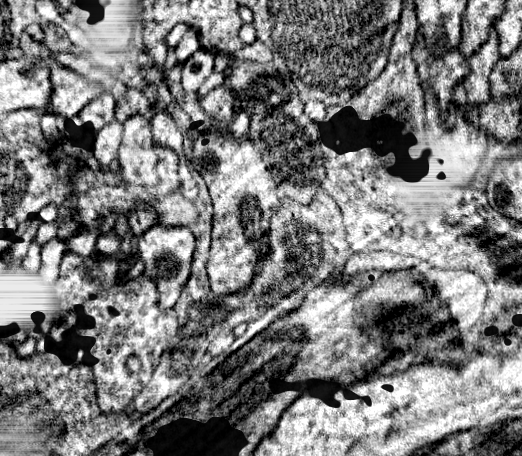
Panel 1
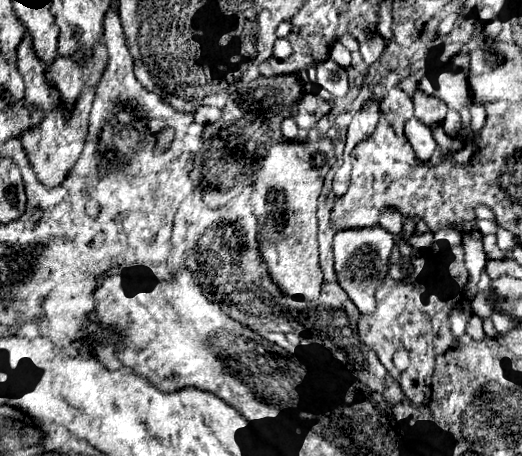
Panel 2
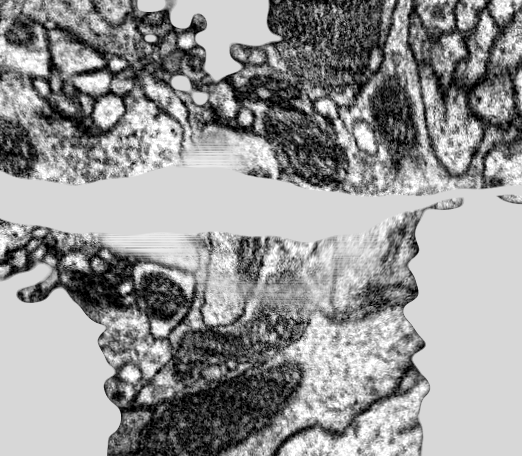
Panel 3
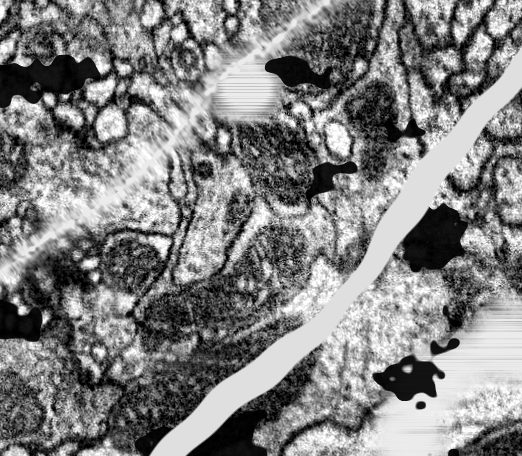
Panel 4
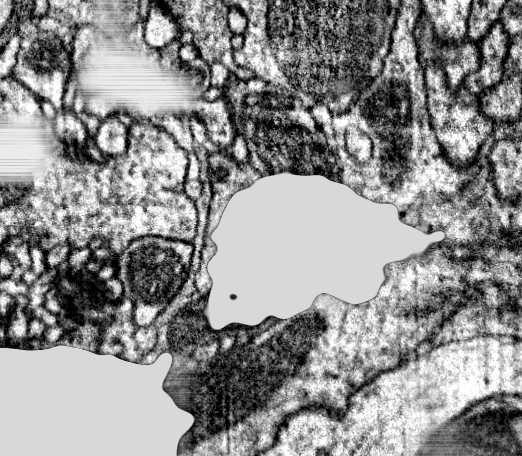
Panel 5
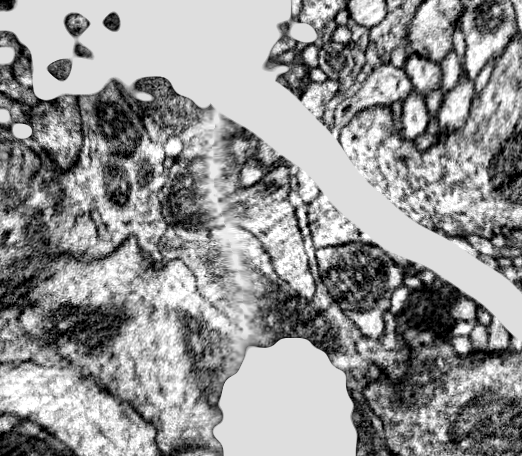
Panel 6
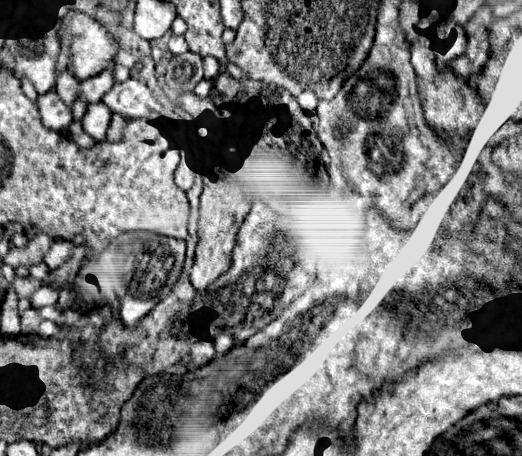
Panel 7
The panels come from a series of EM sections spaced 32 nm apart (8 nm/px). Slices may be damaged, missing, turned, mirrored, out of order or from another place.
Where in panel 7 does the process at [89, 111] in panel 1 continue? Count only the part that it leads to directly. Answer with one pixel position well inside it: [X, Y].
[92, 90]

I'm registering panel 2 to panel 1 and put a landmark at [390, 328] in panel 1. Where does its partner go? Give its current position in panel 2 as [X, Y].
[130, 334]

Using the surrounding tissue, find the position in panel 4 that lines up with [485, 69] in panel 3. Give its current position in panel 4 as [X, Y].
[480, 84]

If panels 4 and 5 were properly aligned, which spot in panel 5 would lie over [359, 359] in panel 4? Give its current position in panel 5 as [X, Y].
[353, 341]

